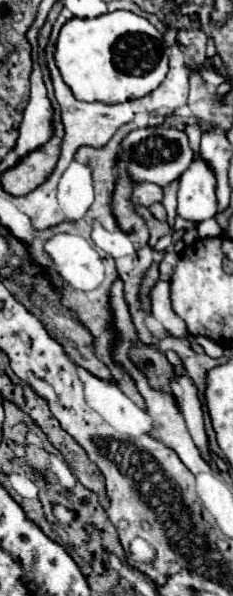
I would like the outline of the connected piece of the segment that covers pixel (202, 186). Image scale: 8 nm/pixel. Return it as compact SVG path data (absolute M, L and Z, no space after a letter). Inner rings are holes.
M199 158L179 178L177 214L189 222L203 222L217 214L215 204L215 176L211 168Z

